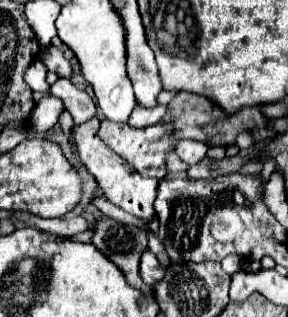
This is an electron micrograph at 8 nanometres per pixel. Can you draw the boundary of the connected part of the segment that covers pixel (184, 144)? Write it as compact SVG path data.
M181 140L181 142L177 142L175 152L185 164L191 166L191 164L197 164L201 158L205 158L207 146L197 142L197 140Z

